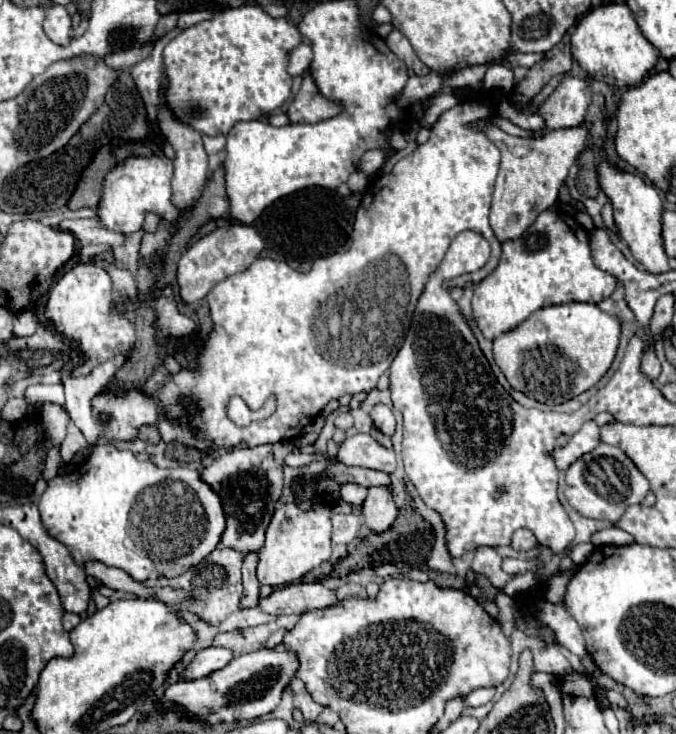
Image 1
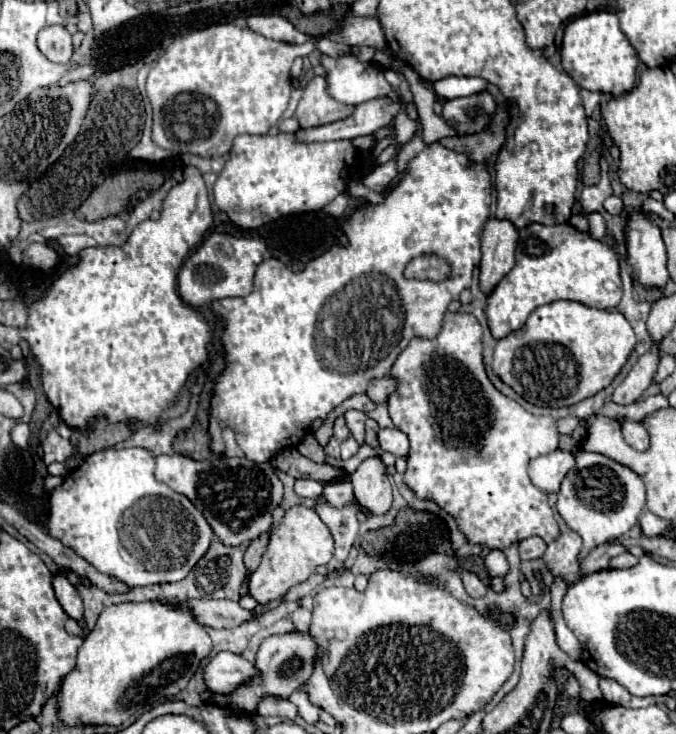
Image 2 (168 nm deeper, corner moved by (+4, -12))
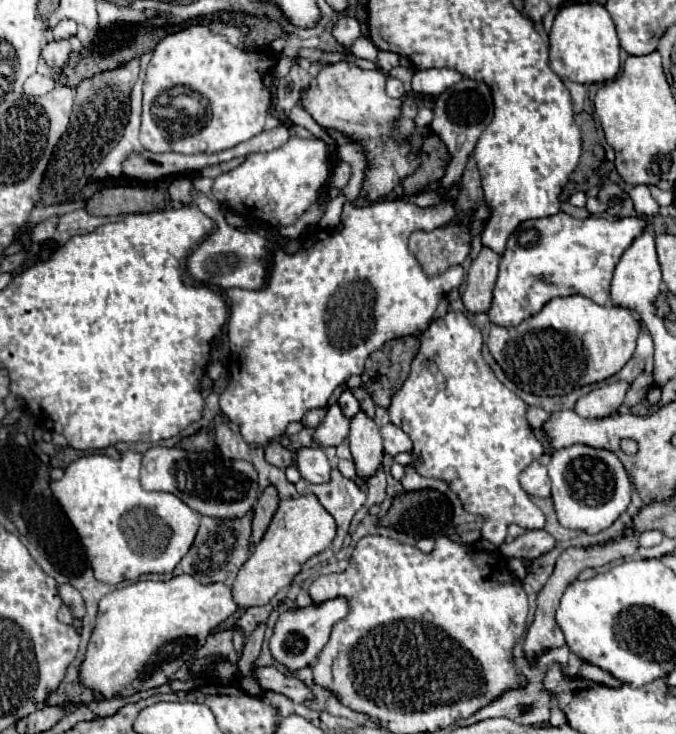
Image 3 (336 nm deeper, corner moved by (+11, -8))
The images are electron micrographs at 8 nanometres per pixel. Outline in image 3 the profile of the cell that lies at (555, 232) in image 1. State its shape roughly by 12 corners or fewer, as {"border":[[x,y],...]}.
{"border":[[564,212],[510,234],[488,310],[518,326],[556,296],[606,304],[642,218]]}

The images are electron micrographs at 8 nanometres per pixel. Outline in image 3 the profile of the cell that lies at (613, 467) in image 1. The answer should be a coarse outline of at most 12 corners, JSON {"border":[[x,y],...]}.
{"border":[[582,444],[548,464],[564,528],[598,534],[630,504],[610,450]]}

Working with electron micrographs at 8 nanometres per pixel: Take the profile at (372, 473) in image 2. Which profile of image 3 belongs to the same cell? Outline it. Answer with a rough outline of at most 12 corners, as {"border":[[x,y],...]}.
{"border":[[364,412],[350,420],[348,440],[362,480],[380,470],[382,436]]}

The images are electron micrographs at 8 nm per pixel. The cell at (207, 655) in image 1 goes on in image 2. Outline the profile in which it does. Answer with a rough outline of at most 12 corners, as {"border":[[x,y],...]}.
{"border":[[233,652],[205,668],[207,688],[231,694],[261,672]]}

